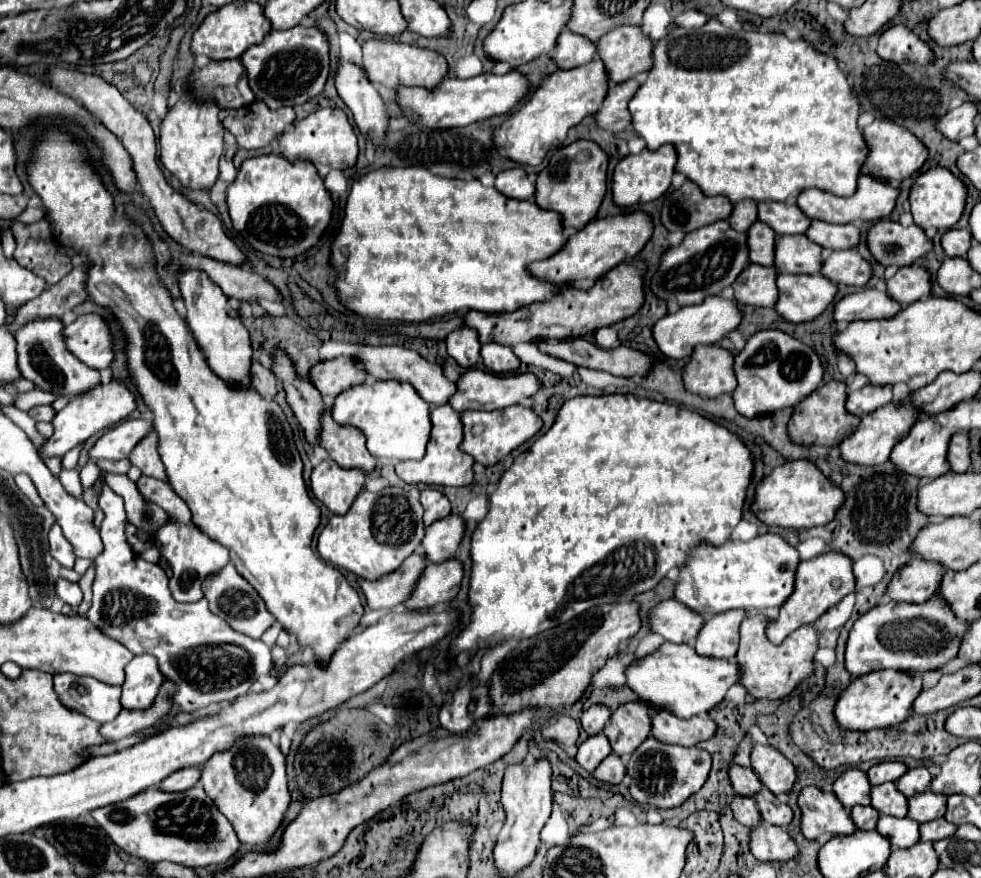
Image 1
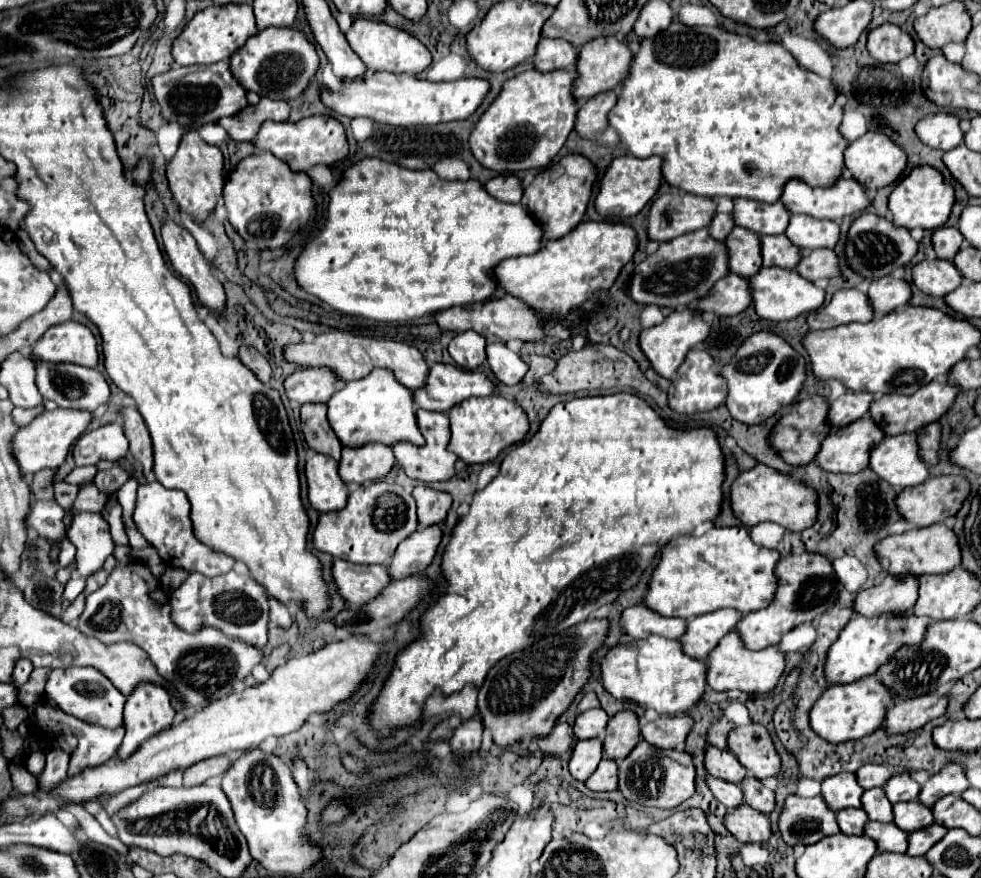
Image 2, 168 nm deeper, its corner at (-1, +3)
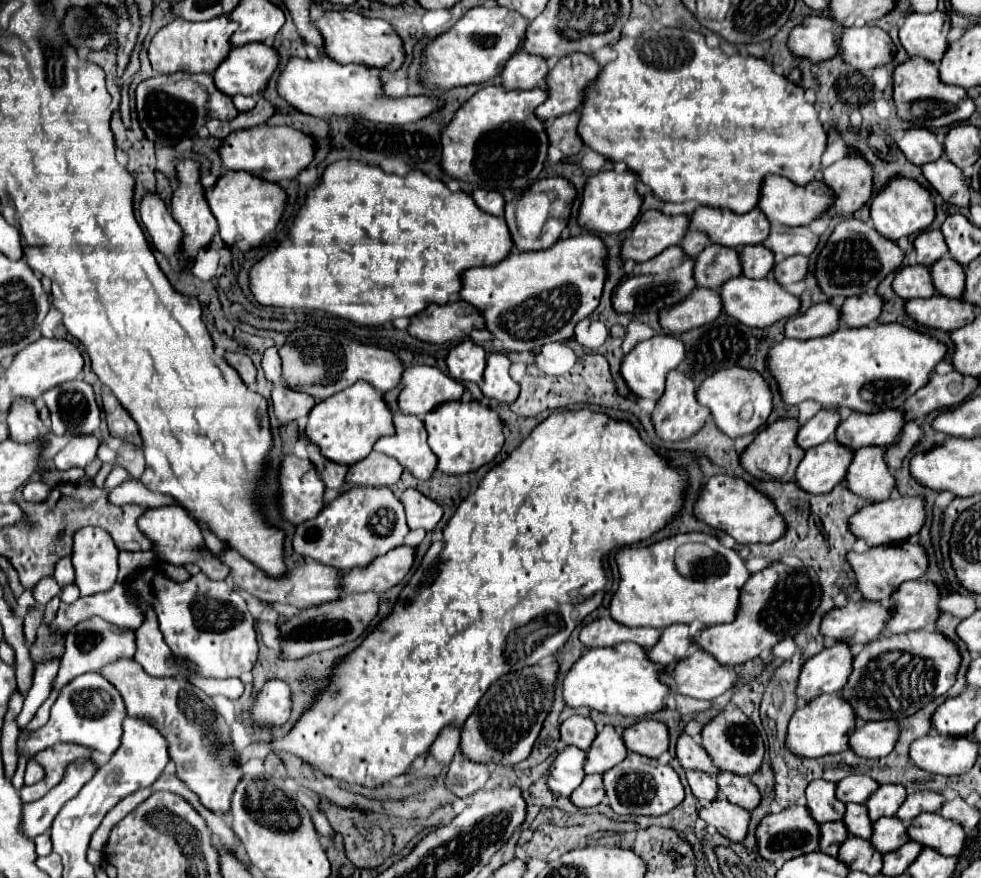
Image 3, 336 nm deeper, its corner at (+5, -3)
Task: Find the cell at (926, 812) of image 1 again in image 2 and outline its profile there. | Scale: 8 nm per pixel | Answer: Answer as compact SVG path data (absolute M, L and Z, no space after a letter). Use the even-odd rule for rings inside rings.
M899 802L893 806L893 824L911 834L925 826L931 826L931 810L919 802Z

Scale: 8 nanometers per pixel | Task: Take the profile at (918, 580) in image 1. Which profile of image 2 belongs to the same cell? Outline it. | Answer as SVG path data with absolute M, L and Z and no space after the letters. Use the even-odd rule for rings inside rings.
M885 576L879 586L857 592L853 610L865 618L881 614L909 614L917 596L917 576Z

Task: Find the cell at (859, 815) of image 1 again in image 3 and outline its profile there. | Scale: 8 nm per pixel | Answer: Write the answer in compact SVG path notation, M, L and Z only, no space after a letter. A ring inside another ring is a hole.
M829 822L821 826L821 850L825 854L837 856L841 842L845 842L845 838L849 836L849 832L845 830L843 822Z

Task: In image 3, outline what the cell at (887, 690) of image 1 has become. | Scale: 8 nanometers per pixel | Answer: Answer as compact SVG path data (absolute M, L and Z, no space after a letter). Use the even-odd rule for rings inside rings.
M825 694L799 706L793 714L787 730L787 746L793 754L803 758L819 758L825 754L837 754L849 748L849 734L857 728L857 714L841 694Z

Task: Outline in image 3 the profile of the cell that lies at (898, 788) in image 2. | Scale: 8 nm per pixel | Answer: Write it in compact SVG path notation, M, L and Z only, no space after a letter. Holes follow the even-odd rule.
M885 784L879 786L875 794L869 796L865 806L869 808L869 818L875 822L881 816L893 816L903 802L905 802L905 788Z

